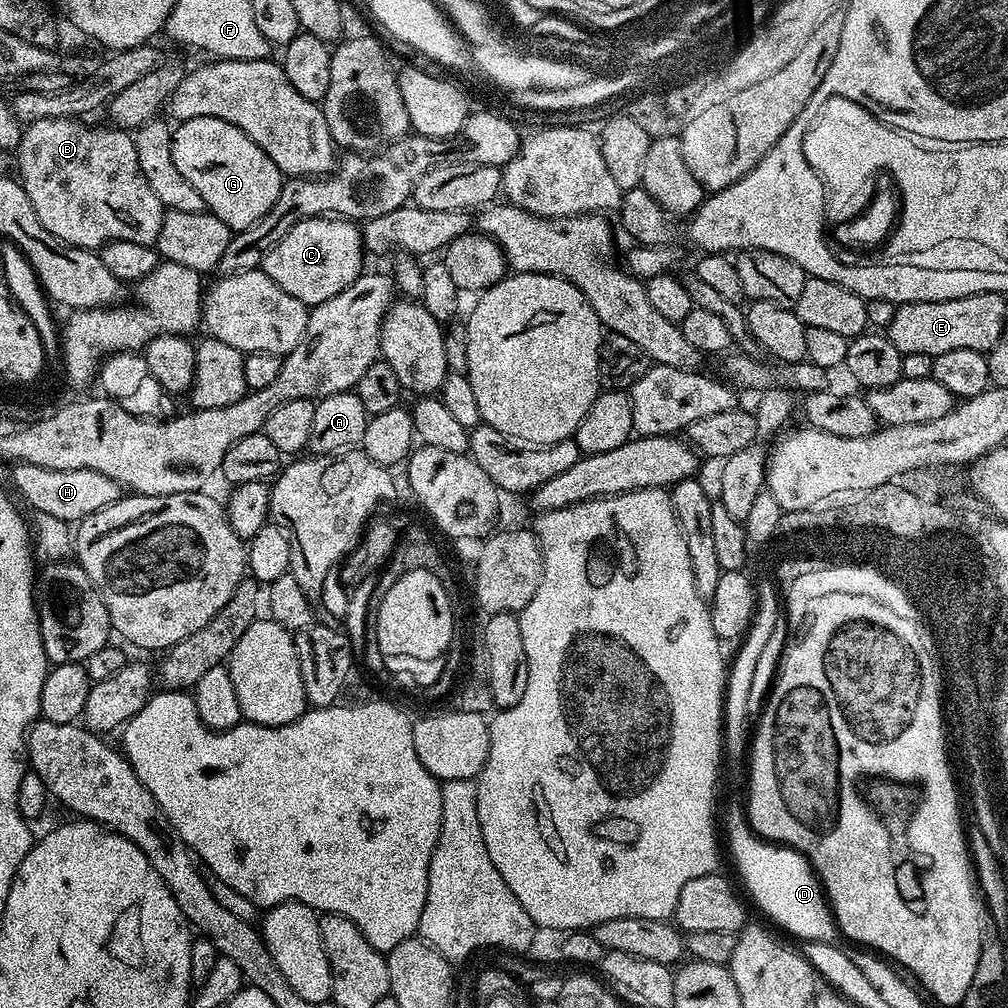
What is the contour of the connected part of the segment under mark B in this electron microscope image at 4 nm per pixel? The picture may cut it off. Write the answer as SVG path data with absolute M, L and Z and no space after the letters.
M66 116L42 118L24 128L14 153L14 166L20 170L18 179L26 190L26 198L30 198L30 206L34 206L34 214L38 214L38 222L42 222L54 238L76 248L99 250L115 240L155 245L166 209L158 194L150 190L142 166L138 166L135 139L123 128L91 128L84 123L88 122Z

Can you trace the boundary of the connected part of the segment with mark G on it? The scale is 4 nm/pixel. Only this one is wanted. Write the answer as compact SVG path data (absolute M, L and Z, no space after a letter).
M190 118L181 120L175 125L172 133L172 157L174 166L182 173L182 178L202 194L207 211L214 213L233 233L241 232L244 228L254 226L278 202L278 194L282 190L285 177L270 162L270 154L251 140L241 128L230 122L222 122L222 118Z

